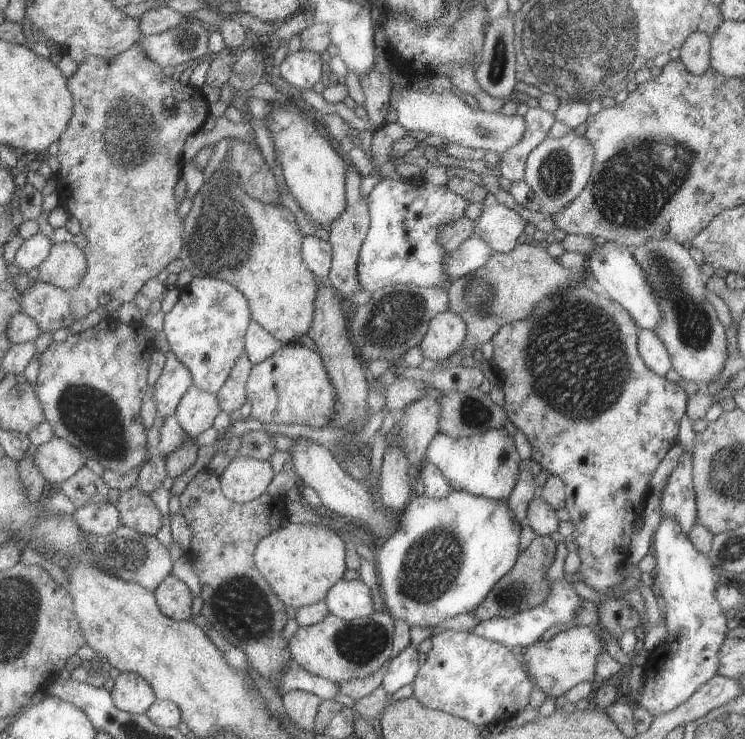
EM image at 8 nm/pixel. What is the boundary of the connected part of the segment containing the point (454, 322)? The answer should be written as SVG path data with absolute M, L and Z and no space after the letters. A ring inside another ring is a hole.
M447 311L432 318L420 348L426 359L443 362L458 352L466 338L464 320L458 314Z

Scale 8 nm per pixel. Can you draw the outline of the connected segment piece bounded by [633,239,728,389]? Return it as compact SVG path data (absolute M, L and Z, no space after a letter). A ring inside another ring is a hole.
M671 239L648 240L644 245L637 246L633 256L647 274L648 281L661 307L663 322L654 332L666 346L673 369L678 372L681 379L693 381L704 389L718 380L723 372L728 357L728 342L725 327L718 319L714 306L706 300L705 294L708 292L705 286L706 277L701 272L698 262L692 258L689 250L686 250L682 243L676 243Z

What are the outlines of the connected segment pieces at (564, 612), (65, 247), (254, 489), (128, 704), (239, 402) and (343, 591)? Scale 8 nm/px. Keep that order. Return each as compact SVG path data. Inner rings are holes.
M565 579L550 582L549 594L544 603L536 607L530 607L529 610L518 612L512 617L495 617L488 621L480 621L474 630L470 630L473 634L483 637L484 639L504 644L507 648L521 646L526 649L532 644L539 642L544 632L553 626L566 625L568 622L574 621L574 618L583 608L583 600L578 594L574 586Z
M71 241L53 244L50 255L37 268L39 281L71 290L85 278L88 262L84 250Z
M239 455L226 466L219 478L224 496L230 501L245 504L267 492L274 476L269 460Z
M121 673L111 692L114 705L128 713L143 714L157 700L150 684L139 675Z
M246 352L237 359L236 365L216 397L222 411L231 414L247 402L246 386L252 366Z
M361 579L340 580L332 586L325 602L333 616L346 621L366 617L375 612L371 588Z

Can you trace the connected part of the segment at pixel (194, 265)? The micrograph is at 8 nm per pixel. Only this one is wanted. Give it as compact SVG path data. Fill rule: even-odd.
M224 160L213 177L205 180L183 222L184 243L179 258L185 269L194 277L213 277L227 281L240 290L248 300L251 319L262 325L282 346L298 343L301 337L308 334L313 324L318 286L315 275L304 263L302 244L305 237L289 209L280 203L266 205L248 197L233 175L229 174L229 165ZM222 172L228 172L228 176L225 177Z

